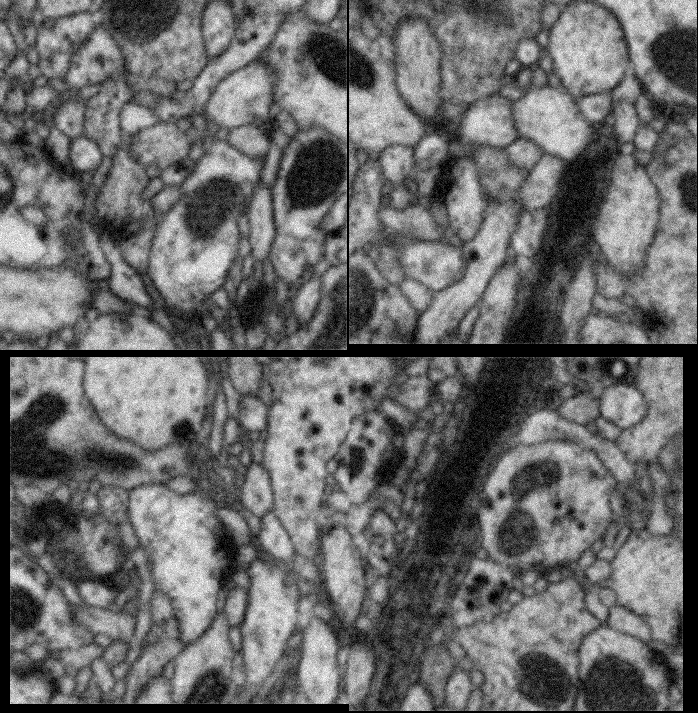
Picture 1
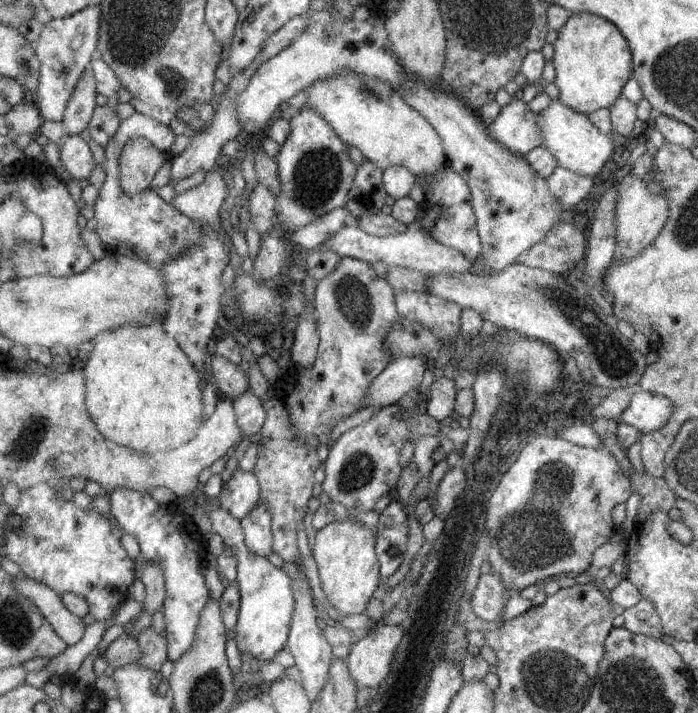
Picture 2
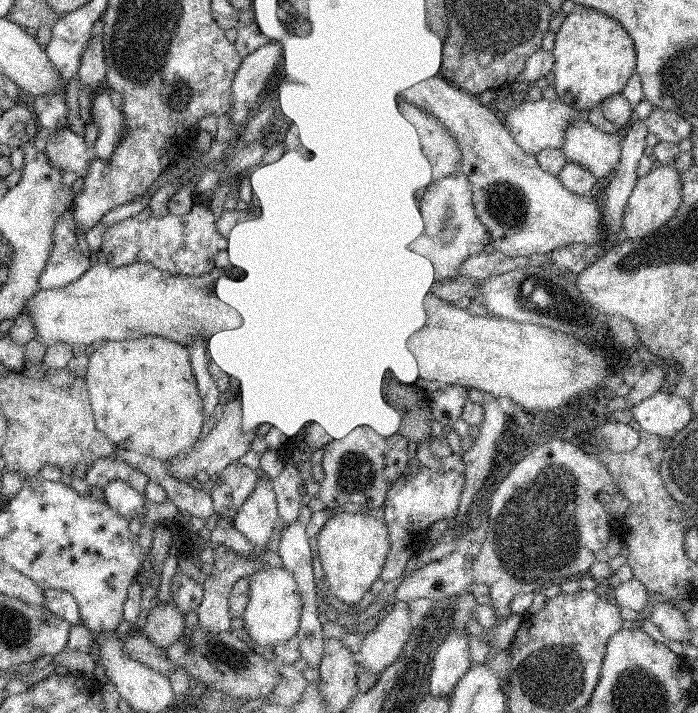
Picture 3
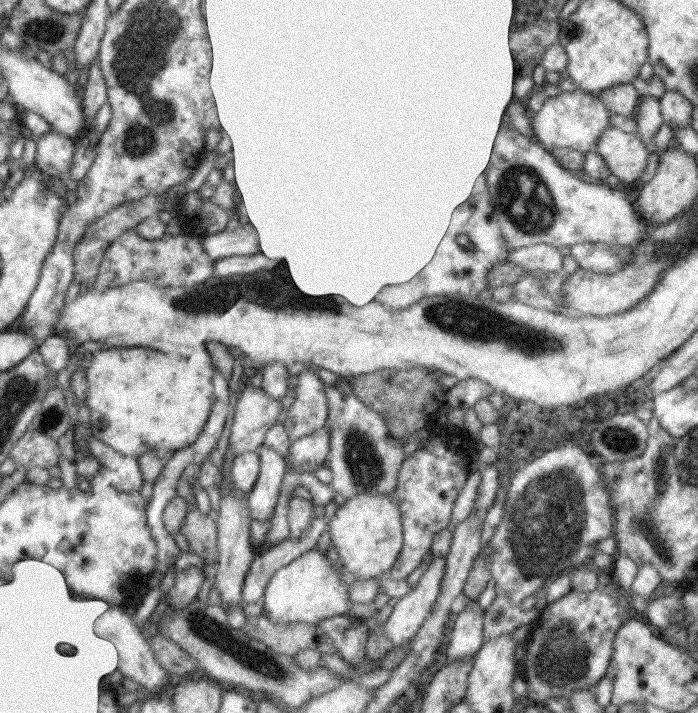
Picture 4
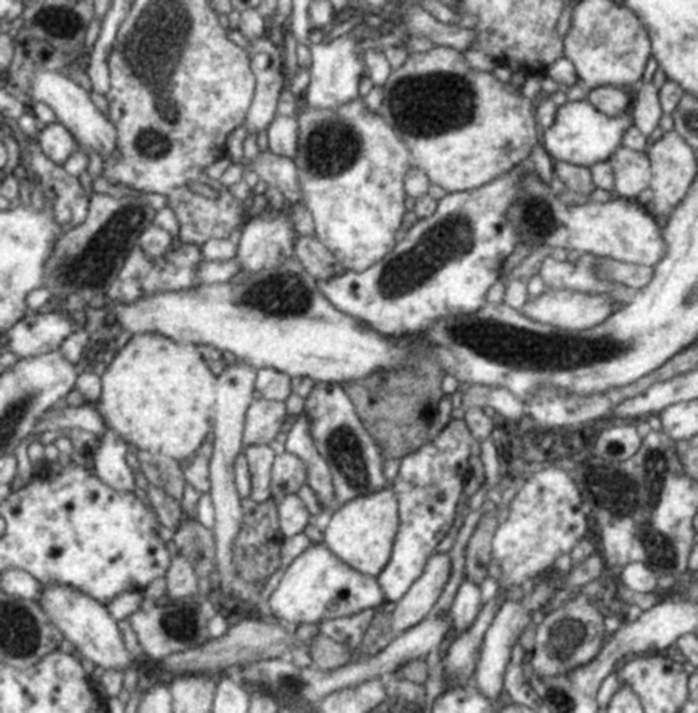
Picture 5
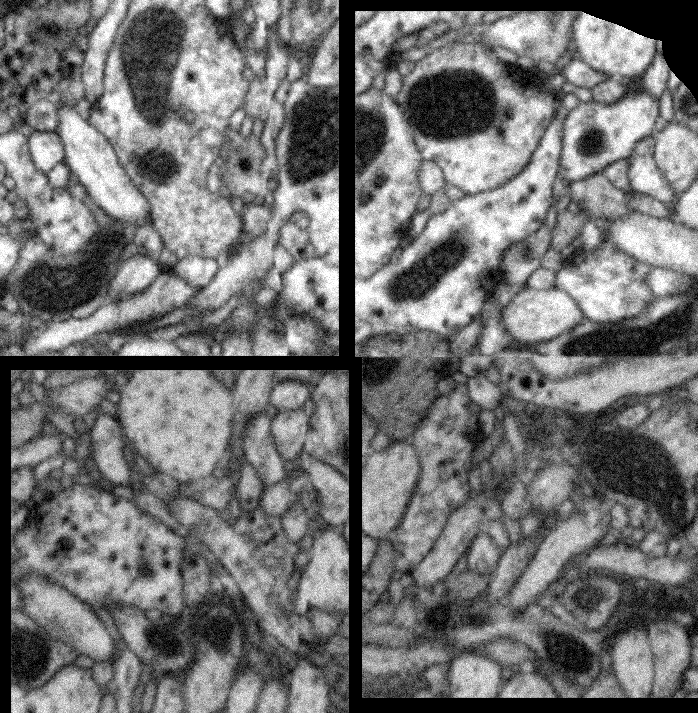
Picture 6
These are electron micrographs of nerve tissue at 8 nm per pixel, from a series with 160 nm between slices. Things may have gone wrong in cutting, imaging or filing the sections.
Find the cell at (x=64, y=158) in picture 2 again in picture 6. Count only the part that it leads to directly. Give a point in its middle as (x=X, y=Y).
(x=45, y=148)

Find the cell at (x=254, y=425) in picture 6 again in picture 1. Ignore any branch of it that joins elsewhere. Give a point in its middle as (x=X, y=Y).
(x=271, y=537)

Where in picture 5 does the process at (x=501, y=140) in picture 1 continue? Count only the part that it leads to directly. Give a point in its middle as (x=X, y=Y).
(x=580, y=135)

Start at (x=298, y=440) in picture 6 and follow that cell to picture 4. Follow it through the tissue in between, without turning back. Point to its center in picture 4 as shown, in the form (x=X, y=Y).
(x=256, y=413)

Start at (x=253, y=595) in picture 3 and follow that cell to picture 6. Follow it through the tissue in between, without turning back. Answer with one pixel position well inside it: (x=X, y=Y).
(x=329, y=579)

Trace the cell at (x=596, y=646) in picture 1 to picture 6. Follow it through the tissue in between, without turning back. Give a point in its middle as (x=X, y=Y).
(x=670, y=644)

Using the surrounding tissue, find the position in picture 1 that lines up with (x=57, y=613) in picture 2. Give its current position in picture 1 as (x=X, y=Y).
(x=66, y=604)

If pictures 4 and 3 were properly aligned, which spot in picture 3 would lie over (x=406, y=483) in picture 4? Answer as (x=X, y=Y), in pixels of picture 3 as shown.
(x=399, y=491)

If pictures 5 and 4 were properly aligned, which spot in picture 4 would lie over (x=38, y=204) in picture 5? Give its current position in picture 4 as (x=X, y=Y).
(x=31, y=212)

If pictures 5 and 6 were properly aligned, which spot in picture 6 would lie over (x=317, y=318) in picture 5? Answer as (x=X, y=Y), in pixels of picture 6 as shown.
(x=307, y=308)

